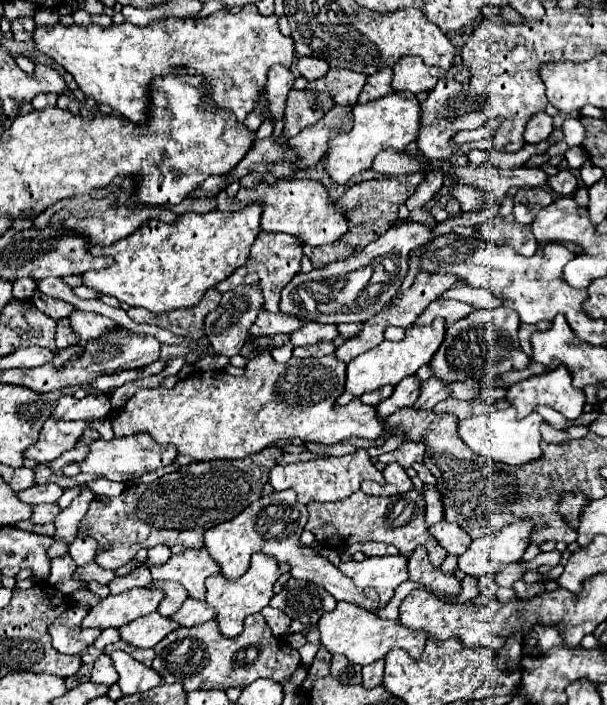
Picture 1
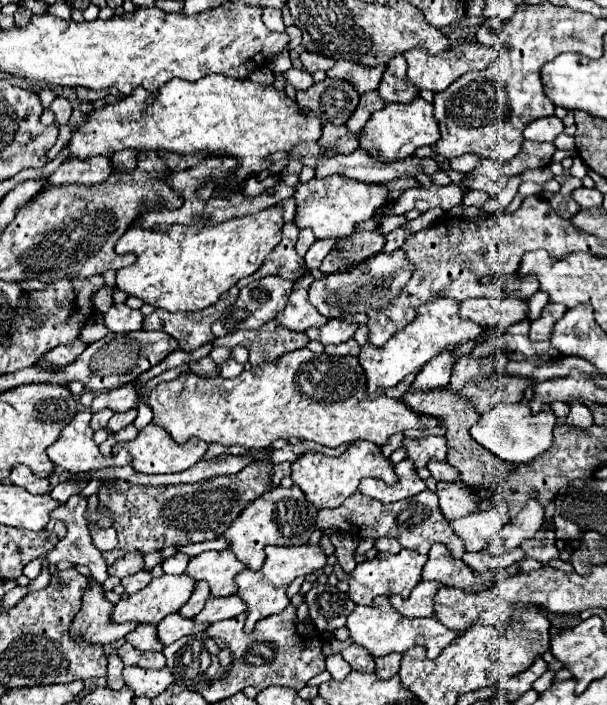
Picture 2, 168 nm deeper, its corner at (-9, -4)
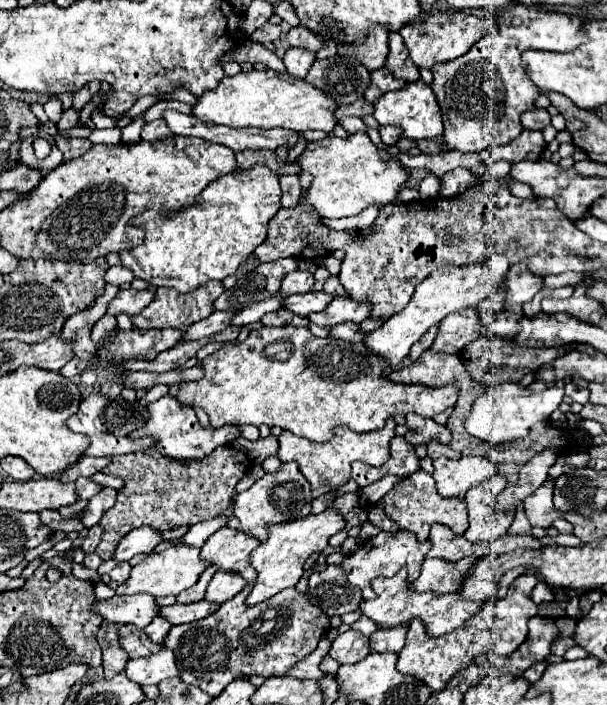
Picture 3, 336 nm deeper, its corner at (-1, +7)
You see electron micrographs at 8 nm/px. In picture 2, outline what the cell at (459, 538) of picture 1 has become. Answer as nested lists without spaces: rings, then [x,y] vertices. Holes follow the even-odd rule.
[[[502,502],[488,512],[468,514],[464,518],[452,520],[450,526],[456,532],[456,536],[464,542],[466,552],[480,552],[506,522],[508,522],[508,506]]]

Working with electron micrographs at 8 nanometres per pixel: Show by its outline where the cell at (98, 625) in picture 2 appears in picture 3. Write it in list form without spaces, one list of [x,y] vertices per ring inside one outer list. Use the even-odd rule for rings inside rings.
[[[136,593],[136,595],[116,595],[106,601],[98,601],[92,607],[94,613],[102,615],[108,623],[114,625],[126,625],[132,623],[140,629],[148,627],[154,617],[160,617],[160,607],[156,605],[156,599],[148,593]]]

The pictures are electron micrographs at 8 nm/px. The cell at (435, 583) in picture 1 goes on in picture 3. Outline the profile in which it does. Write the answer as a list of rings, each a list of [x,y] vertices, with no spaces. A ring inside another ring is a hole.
[[[440,523],[432,525],[430,541],[432,541],[432,549],[428,551],[428,557],[438,557],[438,559],[446,559],[446,561],[460,561],[468,555],[484,557],[490,553],[488,543],[472,543],[472,541],[464,539],[462,535],[452,533],[452,529],[448,529]]]

